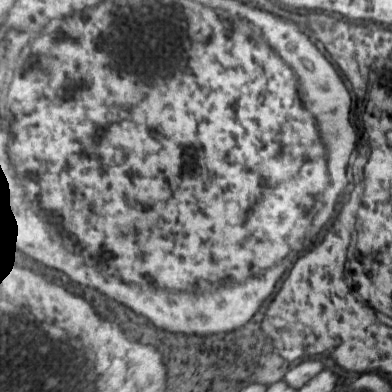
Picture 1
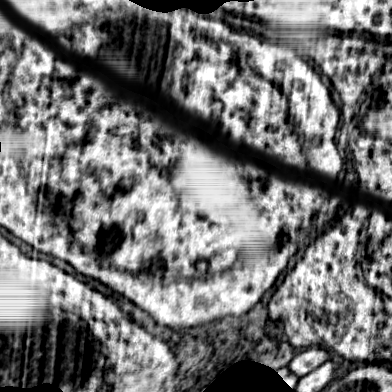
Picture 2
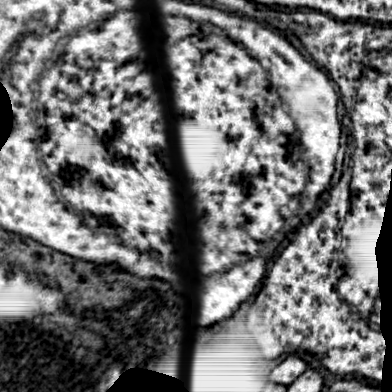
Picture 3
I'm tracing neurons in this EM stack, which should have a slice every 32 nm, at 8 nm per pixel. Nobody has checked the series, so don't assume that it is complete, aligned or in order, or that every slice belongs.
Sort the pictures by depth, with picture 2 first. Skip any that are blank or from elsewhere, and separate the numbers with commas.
2, 1, 3

